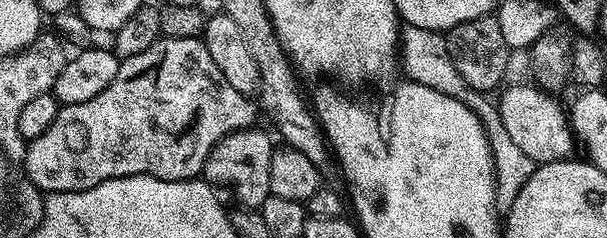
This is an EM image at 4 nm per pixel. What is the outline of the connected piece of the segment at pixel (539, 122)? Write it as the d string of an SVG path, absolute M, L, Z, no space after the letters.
M526 83L506 85L500 91L500 98L497 99L496 108L500 119L507 132L511 135L511 140L536 165L545 165L551 162L566 161L575 150L575 139L572 129L568 123L568 117L564 109L553 102L554 98L550 93L541 91L536 86Z

